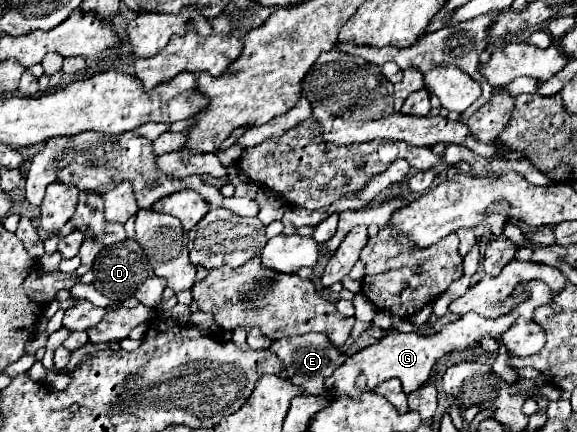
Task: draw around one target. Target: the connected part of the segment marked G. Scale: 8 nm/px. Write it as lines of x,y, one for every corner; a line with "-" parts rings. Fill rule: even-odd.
532,281
532,283
522,283
520,287
516,287
516,295
524,297
522,303
518,303
508,315
500,315
498,319
484,319
476,313
466,313
462,315
458,321
446,323
438,333
434,335
416,335
416,333
390,333
386,337
382,337
378,343
364,347
362,351
358,351
356,355
348,357
346,363
326,381
326,387
334,387
336,395
348,395
348,397
358,397
362,391
354,387
356,377
360,373
366,373
366,391
374,389
378,383
386,381
386,379
400,379
404,393
412,393
416,391
430,375
434,363
438,359
442,359
446,353
460,353
460,351
472,351
480,347
480,341
488,335
492,339
500,339
502,333
512,327
512,323
516,319
528,319
532,321
532,315
536,311
536,307
542,307
544,303
552,303
552,291
548,291
546,283

